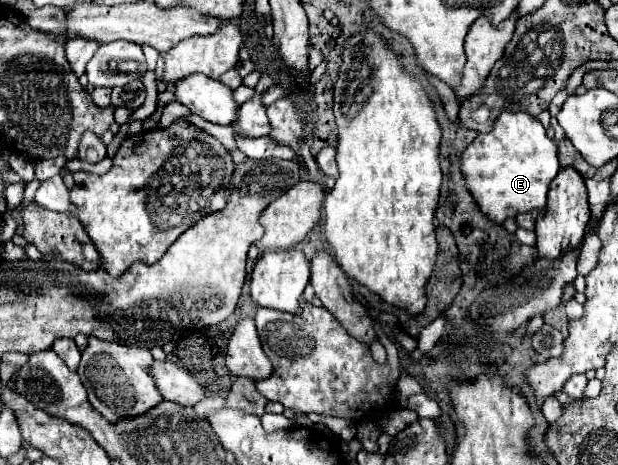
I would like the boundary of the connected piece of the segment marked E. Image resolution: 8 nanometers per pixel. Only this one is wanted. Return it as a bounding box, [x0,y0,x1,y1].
[461,111,559,225]

